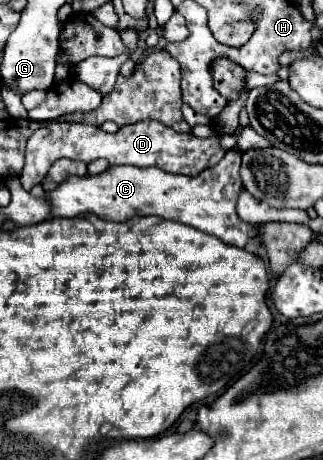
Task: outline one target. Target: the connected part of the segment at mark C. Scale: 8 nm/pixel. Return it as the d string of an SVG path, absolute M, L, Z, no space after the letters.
M230 150L218 166L204 170L200 176L168 174L160 168L136 168L136 166L110 166L100 176L68 178L56 190L46 194L52 216L74 218L78 214L96 214L102 220L126 222L134 216L160 216L166 220L188 224L200 232L218 236L222 242L244 248L250 238L258 236L258 226L240 220L236 212L238 194L244 190L240 170L240 152Z

